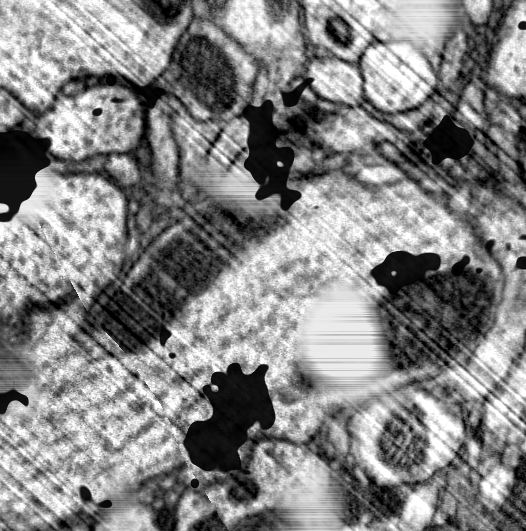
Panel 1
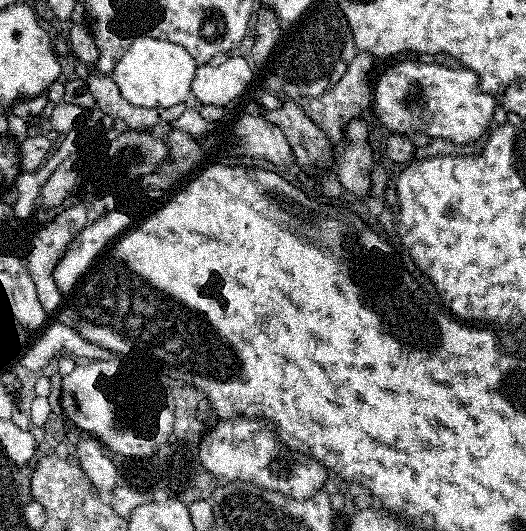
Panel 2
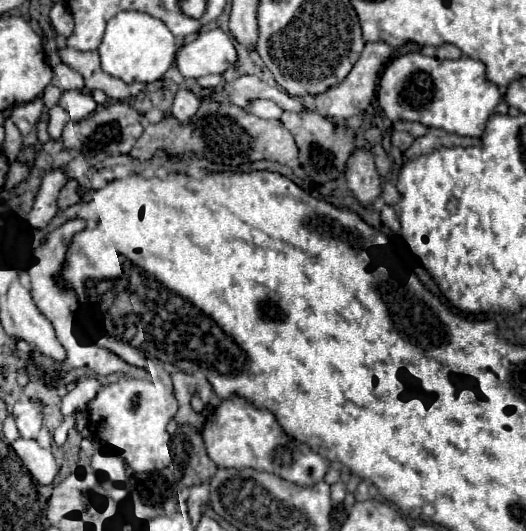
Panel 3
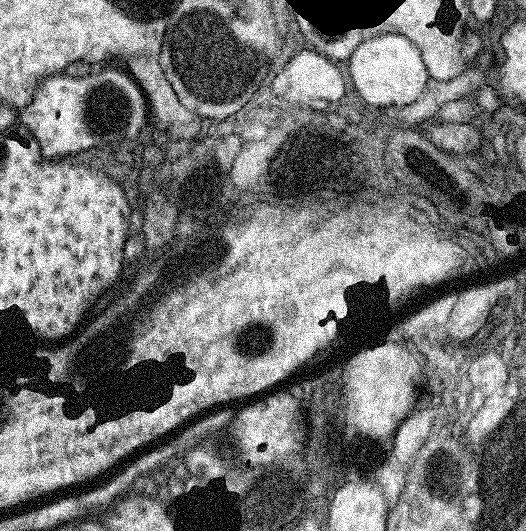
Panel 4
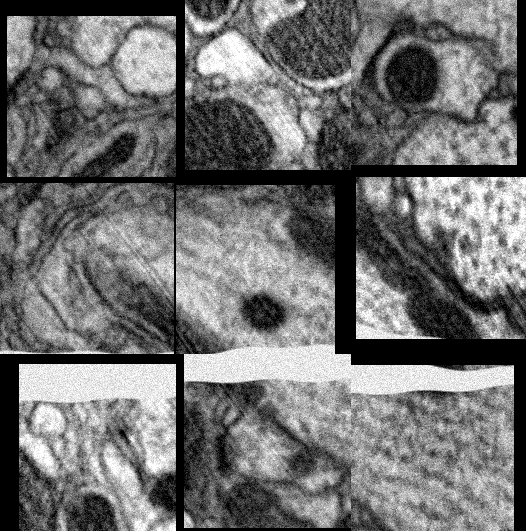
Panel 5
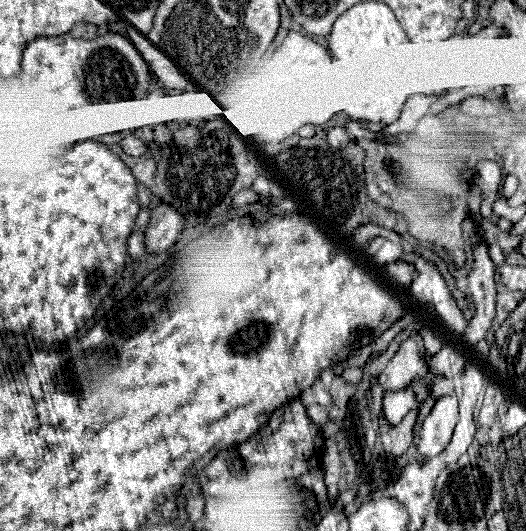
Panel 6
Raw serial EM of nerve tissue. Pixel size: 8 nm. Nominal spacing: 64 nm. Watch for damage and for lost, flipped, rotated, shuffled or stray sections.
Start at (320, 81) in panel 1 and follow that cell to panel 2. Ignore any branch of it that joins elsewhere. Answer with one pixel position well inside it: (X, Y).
(219, 85)

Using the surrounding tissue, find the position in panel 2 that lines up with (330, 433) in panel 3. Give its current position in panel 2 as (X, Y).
(327, 440)

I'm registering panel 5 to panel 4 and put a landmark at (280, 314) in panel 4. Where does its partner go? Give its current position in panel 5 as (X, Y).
(235, 287)

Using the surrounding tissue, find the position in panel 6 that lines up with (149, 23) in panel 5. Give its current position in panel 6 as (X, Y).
(373, 1)

